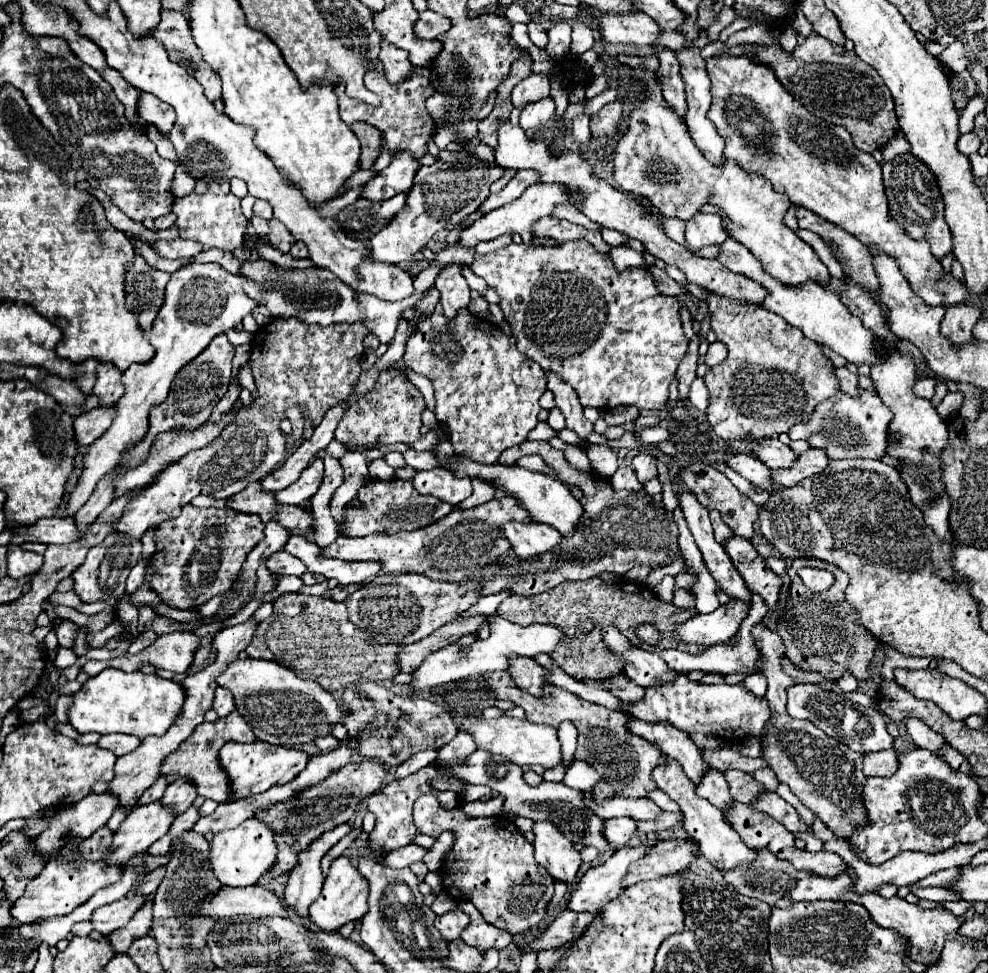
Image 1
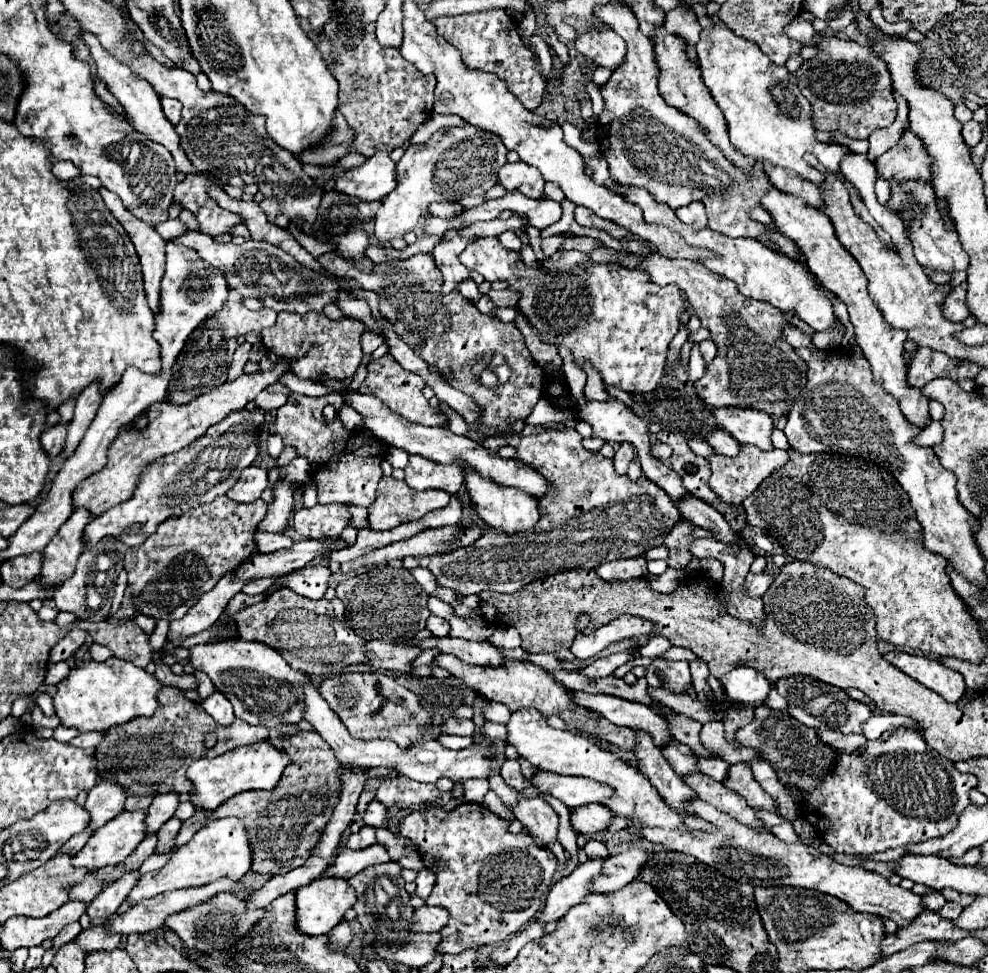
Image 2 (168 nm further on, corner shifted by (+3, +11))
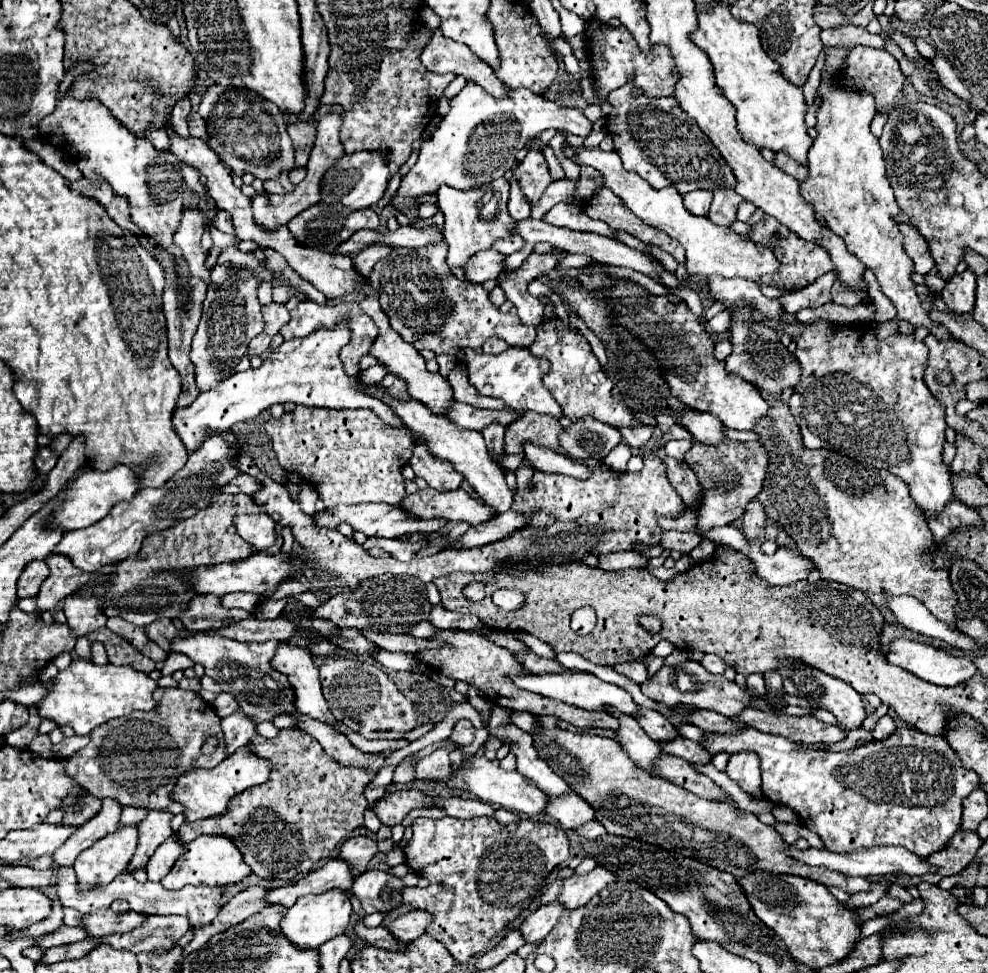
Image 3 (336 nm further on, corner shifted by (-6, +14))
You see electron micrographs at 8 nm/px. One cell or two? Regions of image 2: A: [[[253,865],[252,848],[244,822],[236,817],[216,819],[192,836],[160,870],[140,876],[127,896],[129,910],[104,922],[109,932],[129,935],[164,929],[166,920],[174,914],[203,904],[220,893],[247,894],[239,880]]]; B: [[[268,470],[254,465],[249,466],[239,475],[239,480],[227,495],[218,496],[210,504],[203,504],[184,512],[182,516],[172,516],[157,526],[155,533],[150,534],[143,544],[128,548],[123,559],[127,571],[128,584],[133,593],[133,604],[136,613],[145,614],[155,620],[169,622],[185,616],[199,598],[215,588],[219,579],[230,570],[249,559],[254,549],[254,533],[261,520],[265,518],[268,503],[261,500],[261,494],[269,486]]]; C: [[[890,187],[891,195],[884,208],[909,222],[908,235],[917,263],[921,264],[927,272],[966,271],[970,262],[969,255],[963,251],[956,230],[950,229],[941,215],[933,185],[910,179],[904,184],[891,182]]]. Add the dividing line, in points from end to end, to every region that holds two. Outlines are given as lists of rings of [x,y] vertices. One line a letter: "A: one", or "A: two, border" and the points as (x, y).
A: two, border (238, 881), (229, 878), (219, 878), (203, 885), (170, 889), (142, 899), (131, 907)
B: two, border (225, 495), (240, 502), (248, 502), (259, 498)
C: one

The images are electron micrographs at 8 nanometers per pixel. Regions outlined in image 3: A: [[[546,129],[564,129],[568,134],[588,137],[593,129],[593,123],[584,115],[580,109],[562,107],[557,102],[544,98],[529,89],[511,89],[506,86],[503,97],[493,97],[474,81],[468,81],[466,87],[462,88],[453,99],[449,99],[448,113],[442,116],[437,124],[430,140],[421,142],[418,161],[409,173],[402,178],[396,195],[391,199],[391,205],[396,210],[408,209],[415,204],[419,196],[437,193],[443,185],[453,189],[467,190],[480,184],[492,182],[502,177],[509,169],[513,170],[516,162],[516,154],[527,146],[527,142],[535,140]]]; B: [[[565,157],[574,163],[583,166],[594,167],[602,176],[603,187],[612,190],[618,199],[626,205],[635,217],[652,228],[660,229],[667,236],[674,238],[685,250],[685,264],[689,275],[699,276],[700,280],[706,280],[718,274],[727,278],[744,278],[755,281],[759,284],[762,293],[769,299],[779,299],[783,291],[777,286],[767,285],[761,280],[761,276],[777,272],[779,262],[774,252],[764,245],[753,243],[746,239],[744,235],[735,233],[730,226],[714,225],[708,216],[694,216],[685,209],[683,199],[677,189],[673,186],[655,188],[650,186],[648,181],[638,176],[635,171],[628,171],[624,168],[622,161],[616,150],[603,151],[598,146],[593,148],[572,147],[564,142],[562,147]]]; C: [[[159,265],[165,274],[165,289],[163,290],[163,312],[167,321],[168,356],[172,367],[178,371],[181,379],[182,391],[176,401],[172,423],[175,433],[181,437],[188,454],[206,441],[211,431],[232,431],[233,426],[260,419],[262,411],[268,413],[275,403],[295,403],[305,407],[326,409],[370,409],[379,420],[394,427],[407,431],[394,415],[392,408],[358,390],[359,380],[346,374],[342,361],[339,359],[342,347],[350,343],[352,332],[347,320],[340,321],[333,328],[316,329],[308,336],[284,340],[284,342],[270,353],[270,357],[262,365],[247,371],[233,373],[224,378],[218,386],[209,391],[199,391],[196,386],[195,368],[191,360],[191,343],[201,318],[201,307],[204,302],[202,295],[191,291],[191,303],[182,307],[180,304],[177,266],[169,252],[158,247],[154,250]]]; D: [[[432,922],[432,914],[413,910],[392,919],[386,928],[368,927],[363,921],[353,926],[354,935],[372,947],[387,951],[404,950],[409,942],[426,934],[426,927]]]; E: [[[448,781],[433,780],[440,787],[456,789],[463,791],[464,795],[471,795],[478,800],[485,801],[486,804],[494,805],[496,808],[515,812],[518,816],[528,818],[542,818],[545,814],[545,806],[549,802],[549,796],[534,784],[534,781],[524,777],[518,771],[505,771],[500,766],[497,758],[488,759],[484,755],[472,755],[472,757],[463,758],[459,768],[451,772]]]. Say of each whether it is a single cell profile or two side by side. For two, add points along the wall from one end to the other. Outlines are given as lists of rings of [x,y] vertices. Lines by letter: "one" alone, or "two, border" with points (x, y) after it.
A: one
B: one
C: two, border (201, 392), (190, 404), (185, 407), (176, 408)
D: two, border (384, 928), (395, 938), (406, 944)
E: one

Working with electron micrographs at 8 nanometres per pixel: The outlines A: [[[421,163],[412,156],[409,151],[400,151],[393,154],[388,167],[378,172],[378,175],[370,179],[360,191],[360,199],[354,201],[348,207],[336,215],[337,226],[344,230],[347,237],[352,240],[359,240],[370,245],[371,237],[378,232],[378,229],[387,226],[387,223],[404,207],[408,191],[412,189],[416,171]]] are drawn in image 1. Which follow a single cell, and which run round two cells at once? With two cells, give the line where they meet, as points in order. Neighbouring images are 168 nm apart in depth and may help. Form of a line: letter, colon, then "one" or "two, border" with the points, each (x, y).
A: two, border (406, 194), (399, 193), (383, 201), (361, 198)

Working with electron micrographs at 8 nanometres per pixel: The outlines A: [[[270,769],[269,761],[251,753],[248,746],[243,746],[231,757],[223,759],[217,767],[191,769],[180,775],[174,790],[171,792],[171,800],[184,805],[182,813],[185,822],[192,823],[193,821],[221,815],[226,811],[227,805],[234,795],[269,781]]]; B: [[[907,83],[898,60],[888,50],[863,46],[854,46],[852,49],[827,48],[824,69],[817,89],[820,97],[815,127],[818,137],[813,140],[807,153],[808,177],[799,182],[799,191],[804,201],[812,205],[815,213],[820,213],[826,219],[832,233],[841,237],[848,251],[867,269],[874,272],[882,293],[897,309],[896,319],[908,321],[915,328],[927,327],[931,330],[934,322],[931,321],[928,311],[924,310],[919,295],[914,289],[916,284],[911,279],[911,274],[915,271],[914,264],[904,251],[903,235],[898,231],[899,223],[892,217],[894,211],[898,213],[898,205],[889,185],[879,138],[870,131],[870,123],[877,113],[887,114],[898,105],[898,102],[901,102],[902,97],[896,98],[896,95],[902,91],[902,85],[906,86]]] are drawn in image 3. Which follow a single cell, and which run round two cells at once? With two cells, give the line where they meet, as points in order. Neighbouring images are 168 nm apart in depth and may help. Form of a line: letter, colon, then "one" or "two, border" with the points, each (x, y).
A: one
B: two, border (849, 49), (838, 79), (850, 89), (867, 92), (873, 98), (877, 112)

